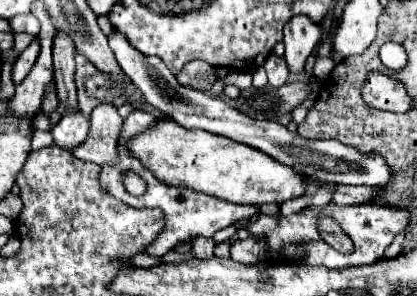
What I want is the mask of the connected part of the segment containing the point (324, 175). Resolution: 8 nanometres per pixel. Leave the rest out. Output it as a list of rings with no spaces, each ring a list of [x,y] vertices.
[[[117,31],[109,35],[109,47],[113,49],[121,69],[129,75],[129,79],[143,93],[145,101],[187,129],[195,127],[195,129],[203,129],[203,131],[251,145],[251,147],[271,155],[273,159],[277,159],[285,165],[291,165],[297,171],[301,171],[321,183],[377,185],[377,187],[389,187],[393,183],[393,173],[389,171],[389,165],[377,153],[361,153],[355,147],[343,145],[333,139],[303,139],[299,133],[291,133],[279,121],[255,121],[255,119],[235,111],[229,103],[225,103],[219,97],[209,97],[205,91],[197,91],[193,87],[179,85],[175,75],[165,67],[165,63],[159,57],[149,57],[149,55],[141,55],[139,51],[133,51],[133,47],[125,39],[125,35],[121,35]]]

